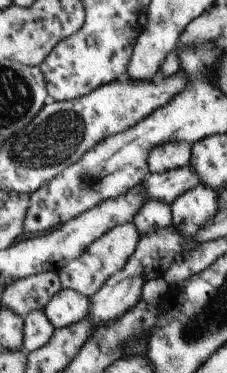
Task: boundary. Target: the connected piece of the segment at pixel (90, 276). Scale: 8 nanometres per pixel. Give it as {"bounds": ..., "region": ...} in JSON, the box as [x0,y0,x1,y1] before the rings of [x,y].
{"bounds":[58,221,140,299],"region":[[[133,221],[111,228],[90,244],[78,258],[59,270],[58,274],[63,288],[80,292],[91,299],[115,272],[124,268],[126,262],[134,254],[140,237],[140,232],[136,230],[136,224]]]}

